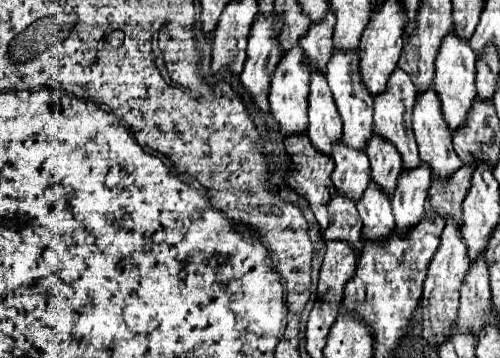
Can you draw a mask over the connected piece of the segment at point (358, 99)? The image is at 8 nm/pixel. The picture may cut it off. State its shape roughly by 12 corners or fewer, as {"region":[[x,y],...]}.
{"region":[[333,49],[327,81],[343,119],[343,141],[365,149],[373,97],[357,51]]}

